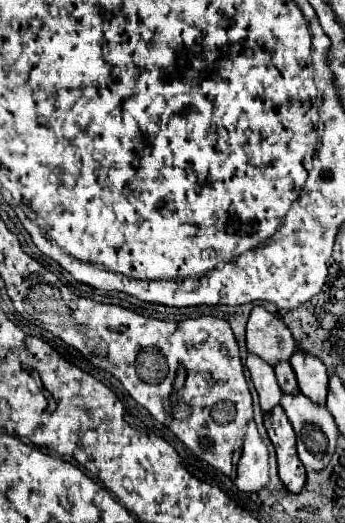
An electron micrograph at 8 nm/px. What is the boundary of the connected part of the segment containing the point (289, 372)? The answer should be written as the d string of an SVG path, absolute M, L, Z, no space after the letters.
M281 362L275 366L275 374L277 374L277 380L279 380L279 386L285 394L297 394L299 388L297 388L297 380L295 380L295 372L291 368L289 362Z

